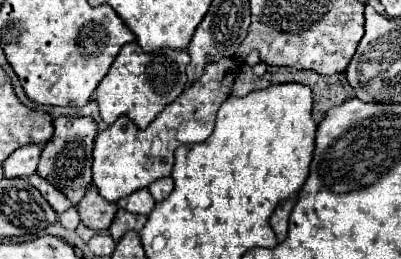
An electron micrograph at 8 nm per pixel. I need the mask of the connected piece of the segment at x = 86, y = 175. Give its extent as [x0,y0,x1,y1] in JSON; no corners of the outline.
[38,117,98,205]

